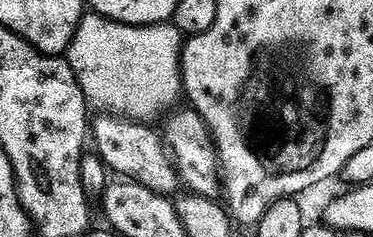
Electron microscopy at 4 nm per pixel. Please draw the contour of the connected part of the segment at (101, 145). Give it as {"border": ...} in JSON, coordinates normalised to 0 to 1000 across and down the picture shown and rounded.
{"border":[[[308,494],[260,502],[268,506],[244,523],[241,570],[252,595],[257,582],[255,650],[292,726],[314,722],[314,743],[375,772],[426,823],[461,831],[472,802],[485,802],[483,738],[426,549],[405,553],[405,532]]]}

